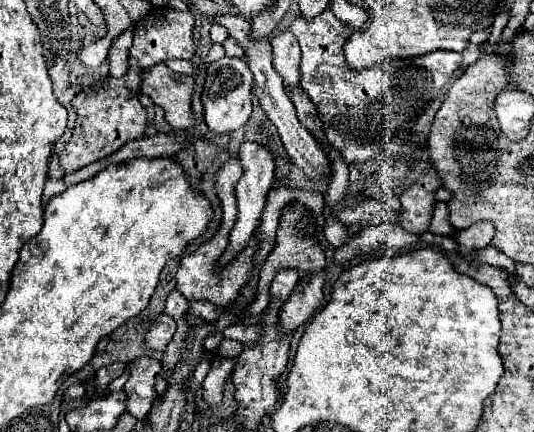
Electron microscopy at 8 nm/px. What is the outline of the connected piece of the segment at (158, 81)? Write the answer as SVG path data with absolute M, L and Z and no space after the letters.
M159 63L143 73L141 93L149 95L159 107L165 109L165 119L175 129L189 129L195 125L191 95L195 81L173 73L165 63Z

